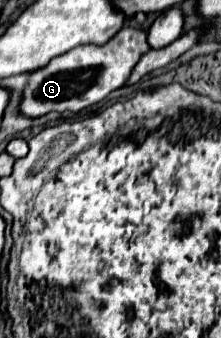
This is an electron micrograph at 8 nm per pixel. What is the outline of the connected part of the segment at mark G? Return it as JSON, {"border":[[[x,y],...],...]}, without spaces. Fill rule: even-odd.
{"border":[[[122,27],[114,39],[104,45],[82,45],[66,55],[54,57],[46,67],[32,73],[24,91],[20,111],[26,117],[40,117],[50,111],[80,111],[102,101],[110,91],[126,85],[134,65],[152,47],[148,45],[148,33],[134,27]]]}

